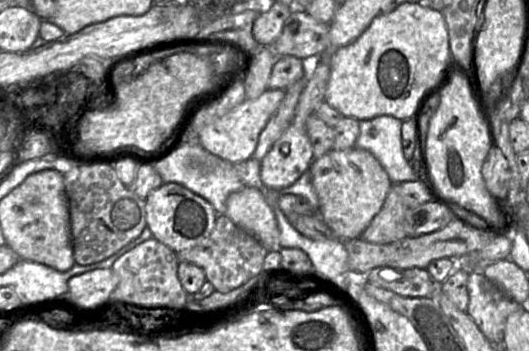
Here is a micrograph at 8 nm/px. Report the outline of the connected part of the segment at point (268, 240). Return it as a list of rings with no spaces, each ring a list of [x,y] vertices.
[[[244,186],[230,194],[225,216],[251,234],[268,252],[282,249],[275,214],[260,189]]]

